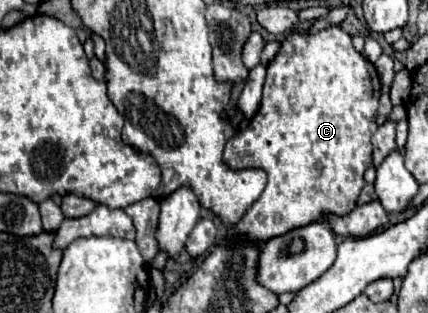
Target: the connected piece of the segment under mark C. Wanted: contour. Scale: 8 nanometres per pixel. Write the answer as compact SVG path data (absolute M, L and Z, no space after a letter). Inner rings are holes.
M340 26L324 28L312 36L302 32L288 34L282 42L282 50L268 64L264 96L256 116L250 120L248 128L238 130L224 148L224 162L228 168L260 168L270 172L260 198L234 224L234 234L238 238L250 238L250 242L266 242L298 226L324 220L326 214L346 216L356 206L356 198L364 186L364 172L372 162L370 140L378 128L378 100L380 78L374 64L354 50L350 34Z

